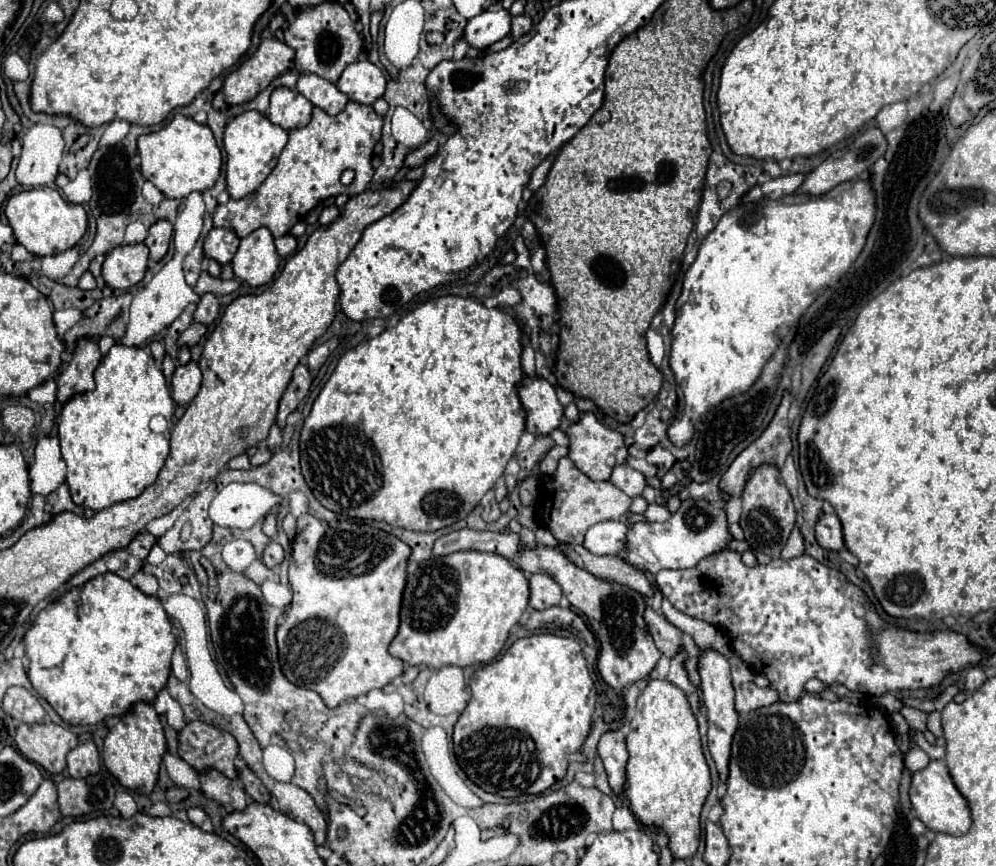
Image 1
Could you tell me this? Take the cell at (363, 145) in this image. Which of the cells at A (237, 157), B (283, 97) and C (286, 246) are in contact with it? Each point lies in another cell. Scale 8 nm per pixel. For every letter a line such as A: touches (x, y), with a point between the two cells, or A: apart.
A: touches (267, 175)
B: touches (304, 125)
C: touches (281, 235)

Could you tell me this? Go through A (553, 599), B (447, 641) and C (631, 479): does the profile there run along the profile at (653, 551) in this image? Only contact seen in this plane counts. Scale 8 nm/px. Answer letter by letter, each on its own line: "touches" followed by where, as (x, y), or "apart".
A: apart
B: apart
C: apart

